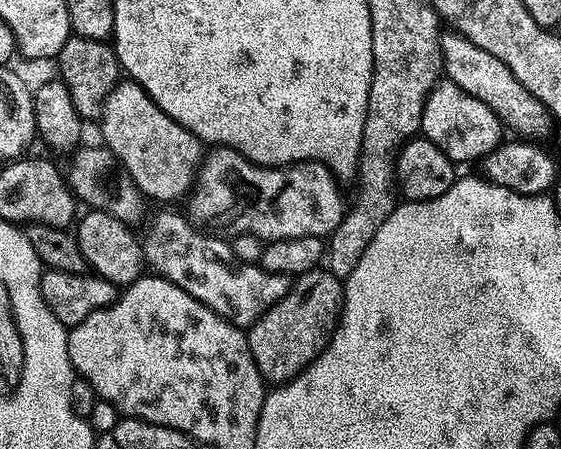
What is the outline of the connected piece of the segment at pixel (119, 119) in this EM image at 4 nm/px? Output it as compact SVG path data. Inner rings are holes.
M130 80L116 83L103 104L101 124L102 141L107 149L115 153L139 191L148 199L156 198L163 202L159 204L175 204L171 202L192 193L205 159L204 143L193 132L181 128L177 120L161 112L138 84Z

